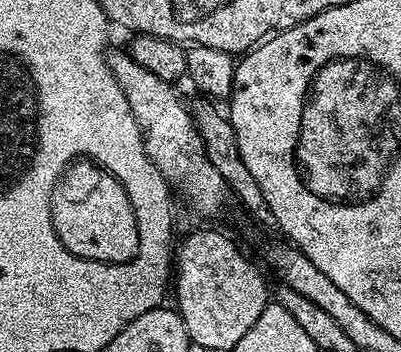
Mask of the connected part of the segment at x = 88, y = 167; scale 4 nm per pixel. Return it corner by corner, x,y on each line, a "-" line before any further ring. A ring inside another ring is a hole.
82,157
72,163
53,190
53,224
72,255
100,263
129,263
139,253
137,218
125,186
100,163

